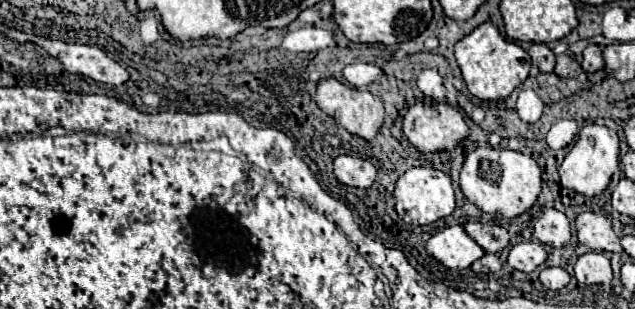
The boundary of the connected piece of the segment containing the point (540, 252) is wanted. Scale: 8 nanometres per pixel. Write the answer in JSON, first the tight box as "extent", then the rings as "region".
{"extent":[508,241,548,273],"region":[[[526,241],[526,243],[518,243],[510,249],[510,255],[508,255],[508,265],[518,269],[518,271],[524,271],[524,273],[530,273],[534,269],[538,269],[540,265],[544,265],[548,253],[544,249],[542,243],[536,243],[536,241]]]}

